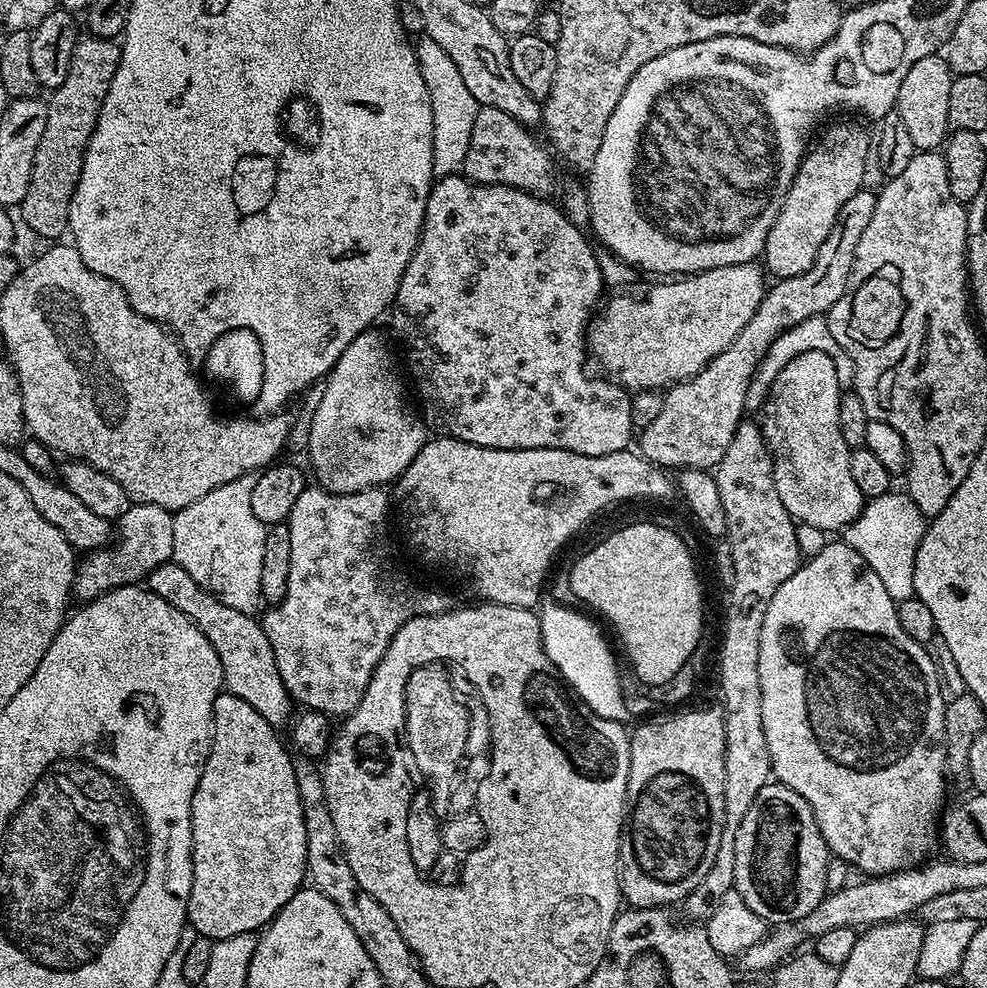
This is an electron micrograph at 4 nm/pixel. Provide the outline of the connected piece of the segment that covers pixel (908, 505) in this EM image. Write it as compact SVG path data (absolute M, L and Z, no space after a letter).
M893 490L884 496L873 496L865 503L853 524L843 529L843 543L849 544L866 562L874 574L878 574L886 594L894 601L908 600L914 594L914 558L924 537L926 517L914 506L907 491Z

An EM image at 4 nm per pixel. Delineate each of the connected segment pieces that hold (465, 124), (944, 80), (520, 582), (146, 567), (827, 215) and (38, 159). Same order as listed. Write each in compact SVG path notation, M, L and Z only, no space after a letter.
M421 35L415 41L414 47L416 61L422 70L422 82L426 82L426 90L430 94L430 110L434 114L432 171L437 177L455 176L464 167L466 150L470 150L470 134L474 130L474 118L478 118L481 105L474 98L474 94L470 94L466 82L462 82L458 66L450 62L446 50L442 50L442 46L434 42L434 38Z
M933 54L914 62L910 70L906 70L906 78L902 78L902 86L898 86L898 98L894 111L902 118L910 134L910 142L918 150L936 150L945 143L949 135L948 115L950 114L950 86L954 73L945 62L943 55Z
M437 435L435 438L425 439L422 450L418 450L418 454L414 454L414 462L410 462L408 469L400 475L400 479L395 481L394 489L396 488L396 496L394 492L394 500L400 503L400 512L404 515L404 528L408 531L408 544L416 551L416 556L420 560L425 560L428 564L437 564L440 568L453 568L456 572L461 572L466 579L472 583L472 588L477 592L479 599L484 602L491 602L494 604L501 604L502 606L518 606L519 608L535 609L537 605L541 603L542 594L540 594L540 587L544 584L544 575L548 572L548 567L552 564L552 559L556 556L556 551L587 522L591 516L599 514L603 508L608 508L611 504L620 504L623 500L664 500L668 495L673 495L674 492L674 480L667 476L669 474L663 467L659 467L653 464L648 459L645 459L639 451L625 450L623 452L615 452L614 454L602 454L601 456L587 456L586 454L574 454L570 450L558 450L557 448L483 448L477 444L471 444L470 442L462 442L458 438L453 436L441 436Z
M133 504L118 521L114 542L95 549L76 565L76 580L72 584L75 599L80 602L96 600L103 592L121 588L127 584L139 585L154 569L172 560L174 550L173 513L162 506Z
M836 124L833 128L826 129L824 137L815 144L816 141L805 151L804 159L800 161L794 182L788 191L788 197L780 205L778 218L766 238L762 264L769 273L773 272L776 280L794 278L810 270L822 242L826 242L830 230L834 230L842 206L846 206L849 198L854 198L854 194L865 187L864 171L868 168L868 160L870 164L869 133L867 136L856 124Z
M91 34L77 39L74 54L70 54L70 71L62 86L51 93L52 100L47 101L48 117L46 130L42 130L42 142L38 142L38 150L34 150L34 170L30 174L30 190L26 190L26 198L18 205L18 216L36 236L45 236L48 242L56 242L60 235L68 232L70 218L70 202L74 198L74 190L78 186L78 178L82 174L82 162L88 149L88 140L94 134L94 126L98 122L98 114L102 110L102 102L110 90L110 82L114 78L114 70L120 65L120 44L115 39L103 40Z

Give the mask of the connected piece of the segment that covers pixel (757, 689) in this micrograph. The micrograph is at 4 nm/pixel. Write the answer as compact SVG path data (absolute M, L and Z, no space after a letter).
M751 419L741 420L734 431L730 446L726 448L721 461L714 467L718 495L722 498L722 510L726 510L726 543L733 552L734 582L727 589L728 609L724 612L724 637L720 640L720 696L724 710L724 729L726 730L726 750L724 751L724 813L722 814L722 842L718 842L718 854L714 854L714 866L710 866L706 878L694 886L694 890L682 901L682 907L689 921L706 922L718 910L722 898L733 891L734 878L734 838L738 838L738 826L742 818L754 806L758 790L762 790L773 779L770 746L766 746L766 730L762 730L762 682L758 682L758 646L762 638L762 618L770 598L794 574L802 563L800 540L796 537L797 521L782 506L774 490L772 456L768 452L768 443L759 423L751 424Z

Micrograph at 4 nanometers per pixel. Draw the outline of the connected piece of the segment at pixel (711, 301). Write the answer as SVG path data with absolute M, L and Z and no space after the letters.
M756 262L739 264L738 266L718 266L705 272L691 273L687 278L672 278L667 282L660 282L664 284L652 284L641 296L631 296L631 291L628 290L621 291L619 294L612 294L612 297L608 300L608 305L606 305L606 300L606 303L599 309L598 315L593 319L589 327L586 337L587 351L590 353L591 359L593 356L604 367L602 369L603 375L619 384L621 388L629 393L664 390L671 385L679 384L681 380L688 380L691 376L697 376L714 358L718 358L718 354L722 354L722 350L726 350L736 341L738 334L742 334L742 326L746 326L746 322L750 322L750 318L754 318L754 314L764 297L766 283L764 284L763 275L765 276L765 273L762 271L761 265Z

